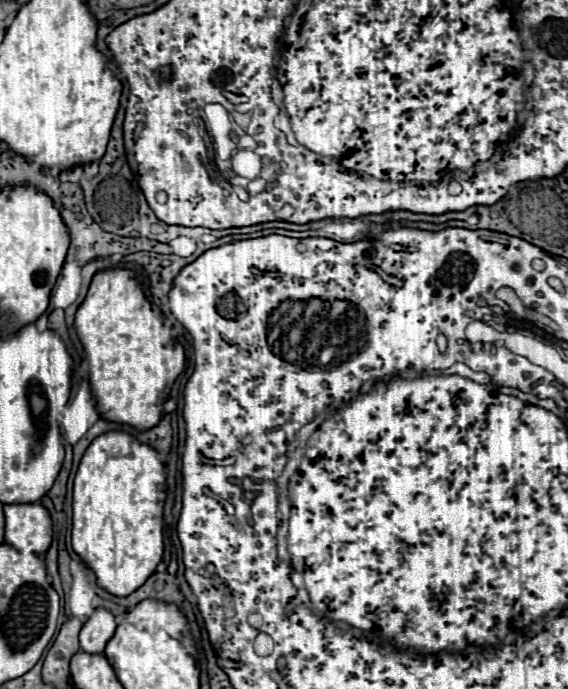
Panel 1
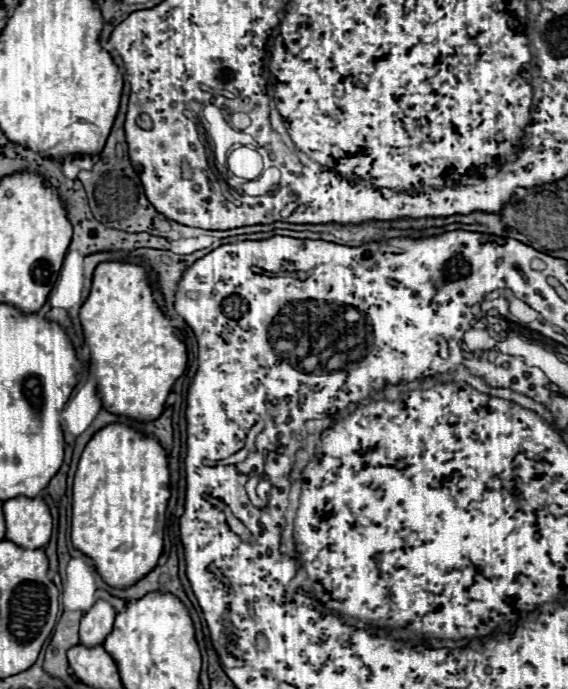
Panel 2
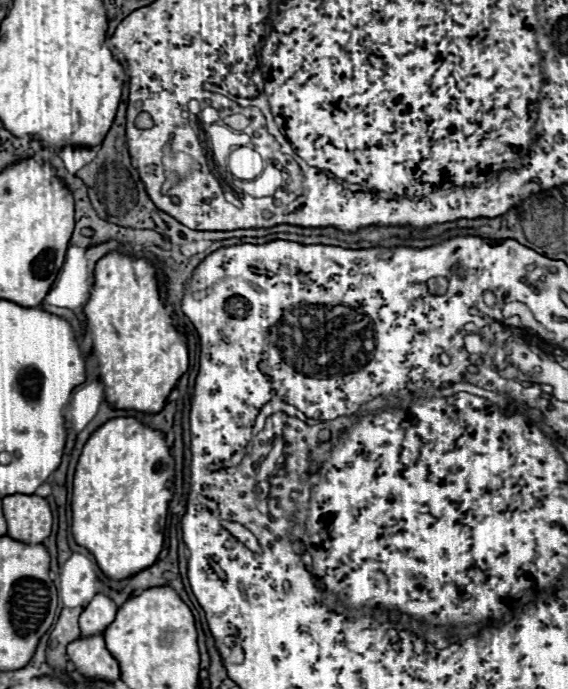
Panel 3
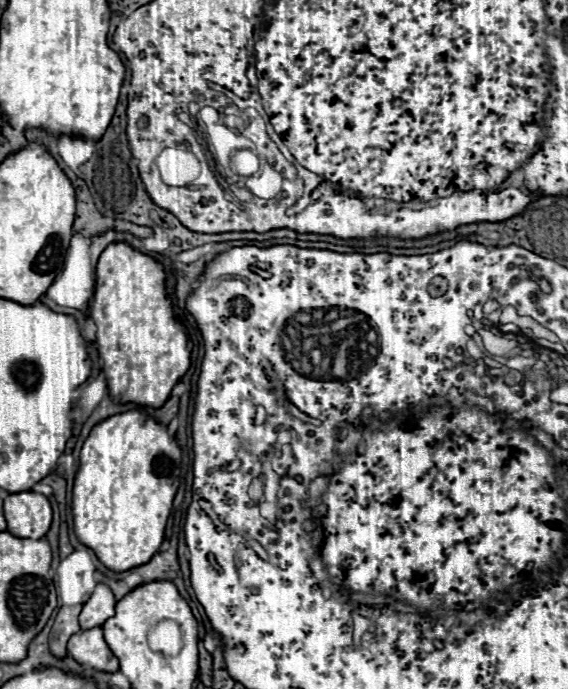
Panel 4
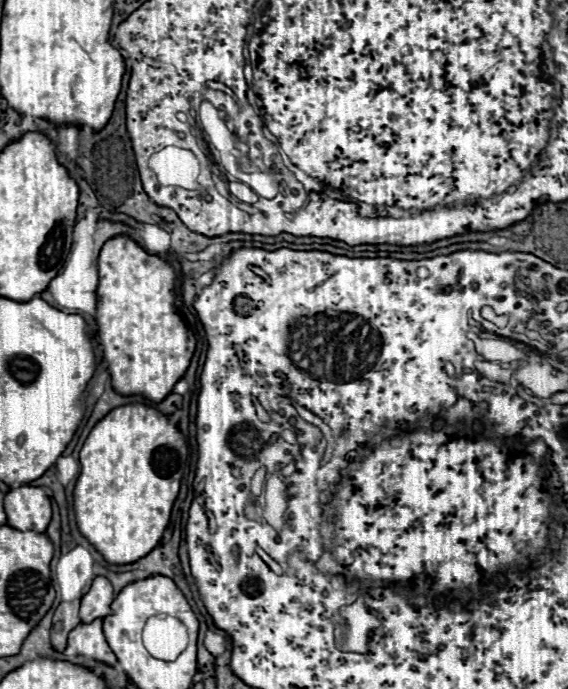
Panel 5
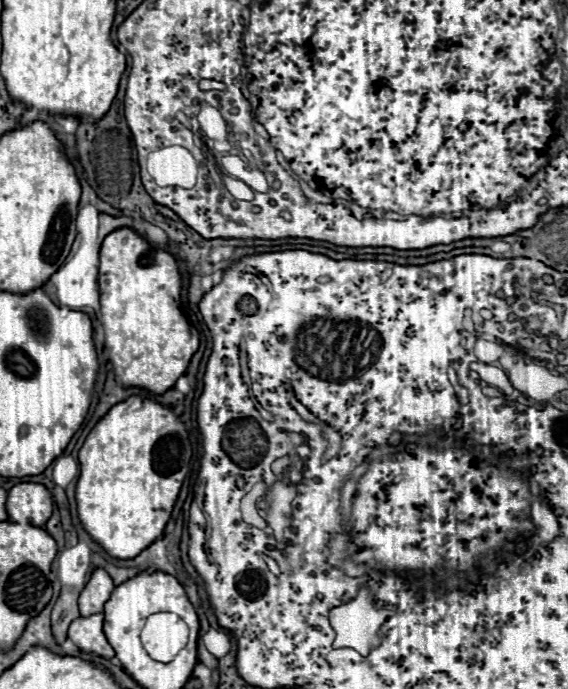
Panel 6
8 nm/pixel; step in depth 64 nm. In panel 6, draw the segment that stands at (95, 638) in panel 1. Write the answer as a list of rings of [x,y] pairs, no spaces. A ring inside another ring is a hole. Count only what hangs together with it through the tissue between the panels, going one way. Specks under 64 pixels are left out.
[[[94,570],[90,576],[90,582],[80,592],[80,614],[90,616],[104,610],[104,604],[110,600],[110,594],[114,590],[112,578],[104,570]]]

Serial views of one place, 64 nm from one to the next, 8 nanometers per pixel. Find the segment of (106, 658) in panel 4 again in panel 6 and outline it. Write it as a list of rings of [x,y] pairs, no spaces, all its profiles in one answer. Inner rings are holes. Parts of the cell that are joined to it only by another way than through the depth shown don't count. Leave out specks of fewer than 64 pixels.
[[[94,614],[88,618],[76,618],[70,624],[68,638],[86,654],[96,654],[100,658],[114,658],[114,650],[108,644],[104,632],[102,632],[102,618],[104,614]]]

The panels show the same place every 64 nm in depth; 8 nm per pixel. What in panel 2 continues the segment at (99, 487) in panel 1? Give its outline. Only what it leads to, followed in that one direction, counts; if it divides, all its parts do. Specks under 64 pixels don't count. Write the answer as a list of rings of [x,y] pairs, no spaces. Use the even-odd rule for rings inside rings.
[[[126,424],[102,428],[84,448],[74,476],[72,544],[94,560],[96,572],[108,586],[130,588],[158,564],[168,484],[170,472],[162,446]]]

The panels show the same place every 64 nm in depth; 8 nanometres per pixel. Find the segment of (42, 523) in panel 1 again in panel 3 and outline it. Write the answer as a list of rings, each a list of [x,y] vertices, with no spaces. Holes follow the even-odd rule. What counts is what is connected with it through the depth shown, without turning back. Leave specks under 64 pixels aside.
[[[6,496],[4,516],[8,522],[8,536],[18,542],[42,544],[50,536],[52,512],[48,502],[40,496]]]

